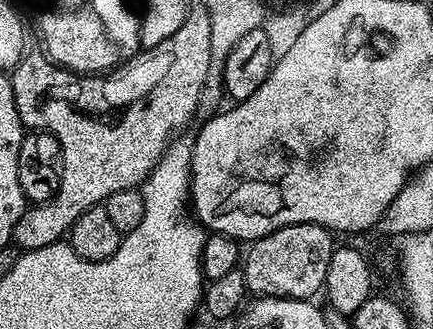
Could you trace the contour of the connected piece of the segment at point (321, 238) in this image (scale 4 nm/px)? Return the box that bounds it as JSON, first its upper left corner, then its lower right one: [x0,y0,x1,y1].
[241,223,333,300]

